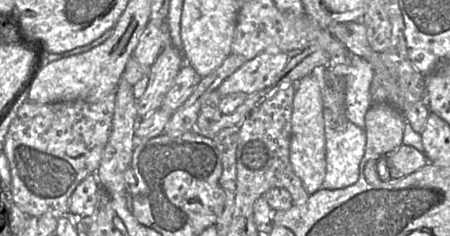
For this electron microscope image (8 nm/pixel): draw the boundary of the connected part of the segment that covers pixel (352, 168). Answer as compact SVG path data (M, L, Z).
M323 108L326 141L326 173L323 189L342 189L359 178L359 168L365 152L364 130L348 120L336 117Z

